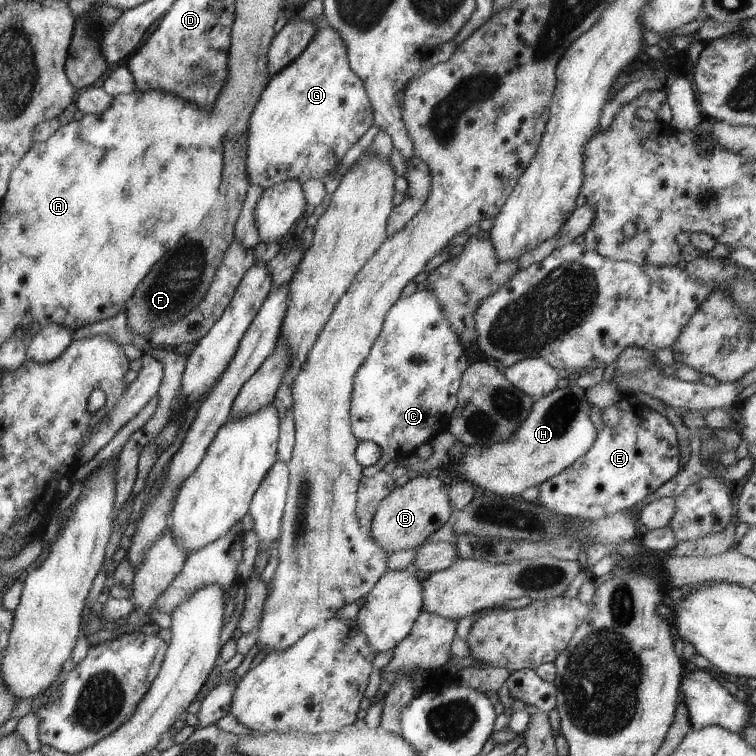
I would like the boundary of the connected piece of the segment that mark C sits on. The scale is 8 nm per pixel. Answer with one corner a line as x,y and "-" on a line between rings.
426,289
400,298
387,312
382,334
354,376
352,428
359,442
375,442
381,450
380,460
363,468
364,477
378,475
392,460
414,453
436,432
447,430
459,402
460,378
467,368
459,335
448,324
438,298

